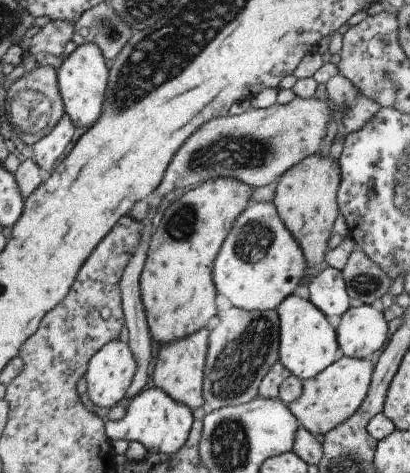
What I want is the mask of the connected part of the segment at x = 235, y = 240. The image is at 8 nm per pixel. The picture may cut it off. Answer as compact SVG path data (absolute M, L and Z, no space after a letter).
M254 202L253 205L244 208L244 211L234 220L213 261L211 276L212 281L216 279L214 285L217 293L224 295L232 307L249 312L274 310L301 283L300 279L304 277L306 266L300 246L286 229L273 202Z

